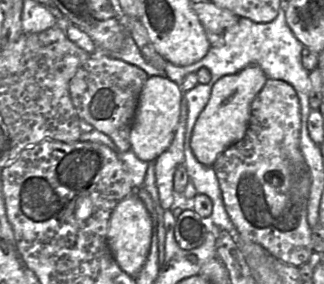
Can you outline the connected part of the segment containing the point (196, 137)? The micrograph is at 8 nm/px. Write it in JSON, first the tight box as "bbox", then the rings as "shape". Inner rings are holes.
{"bbox":[191,64,267,166],"shape":[[[252,64],[235,74],[221,77],[213,85],[209,101],[198,116],[191,135],[191,149],[200,163],[212,166],[223,151],[244,137],[251,103],[267,79],[263,70]]]}

